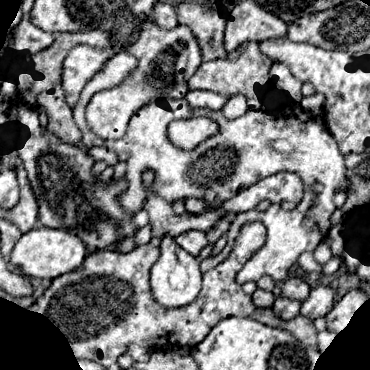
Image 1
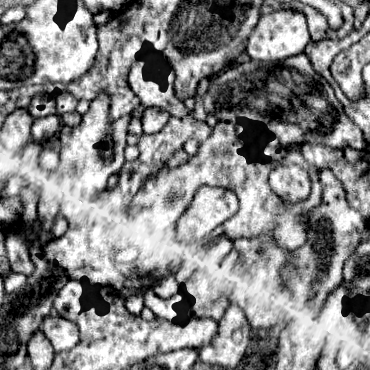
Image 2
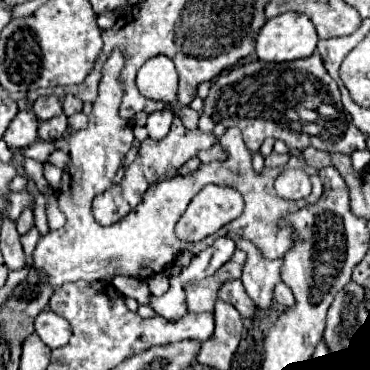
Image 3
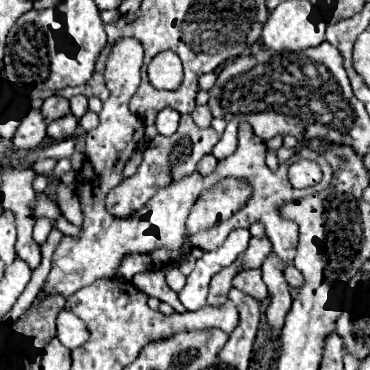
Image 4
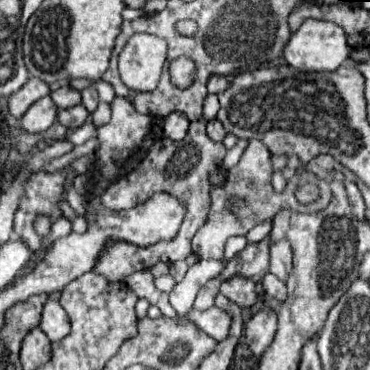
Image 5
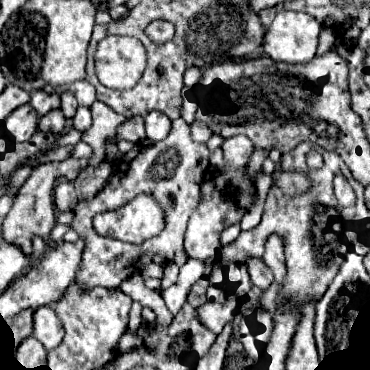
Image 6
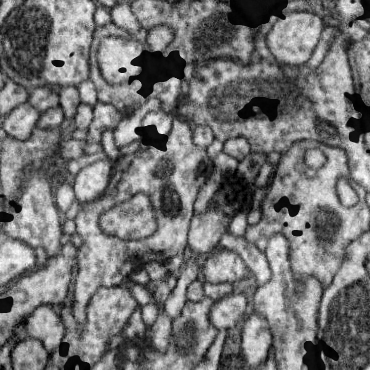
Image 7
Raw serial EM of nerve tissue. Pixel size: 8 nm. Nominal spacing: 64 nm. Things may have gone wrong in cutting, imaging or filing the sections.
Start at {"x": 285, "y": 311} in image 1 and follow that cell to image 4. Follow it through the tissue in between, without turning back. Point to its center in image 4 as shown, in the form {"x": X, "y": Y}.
{"x": 54, "y": 108}

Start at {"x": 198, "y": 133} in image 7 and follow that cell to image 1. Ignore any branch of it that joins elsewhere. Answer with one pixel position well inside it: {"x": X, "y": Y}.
{"x": 175, "y": 279}

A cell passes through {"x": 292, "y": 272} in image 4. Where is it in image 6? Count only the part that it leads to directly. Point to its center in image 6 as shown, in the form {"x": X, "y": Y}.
{"x": 262, "y": 278}

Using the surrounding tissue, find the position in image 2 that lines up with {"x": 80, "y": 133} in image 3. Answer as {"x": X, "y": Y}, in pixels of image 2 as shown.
{"x": 74, "y": 130}

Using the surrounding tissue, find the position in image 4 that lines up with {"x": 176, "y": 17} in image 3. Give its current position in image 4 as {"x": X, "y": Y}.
{"x": 180, "y": 12}

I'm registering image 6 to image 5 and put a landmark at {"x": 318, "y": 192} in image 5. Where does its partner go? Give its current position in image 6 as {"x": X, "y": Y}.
{"x": 303, "y": 182}

